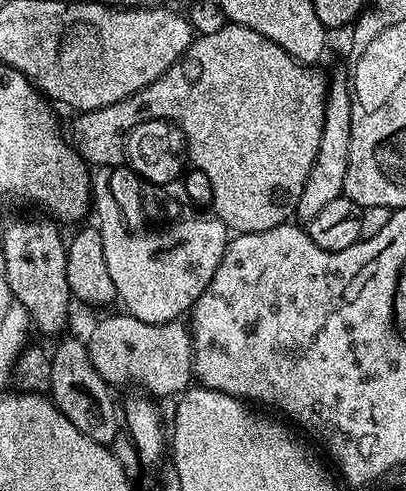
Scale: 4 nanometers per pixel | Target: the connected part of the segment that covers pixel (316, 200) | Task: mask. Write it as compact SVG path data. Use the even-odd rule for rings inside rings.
M342 72L328 80L326 90L326 113L324 114L324 134L320 134L320 150L316 162L304 182L304 194L300 194L297 219L308 222L328 206L336 197L343 195L344 174L348 174L348 150L352 142L352 102L354 94L351 81Z

